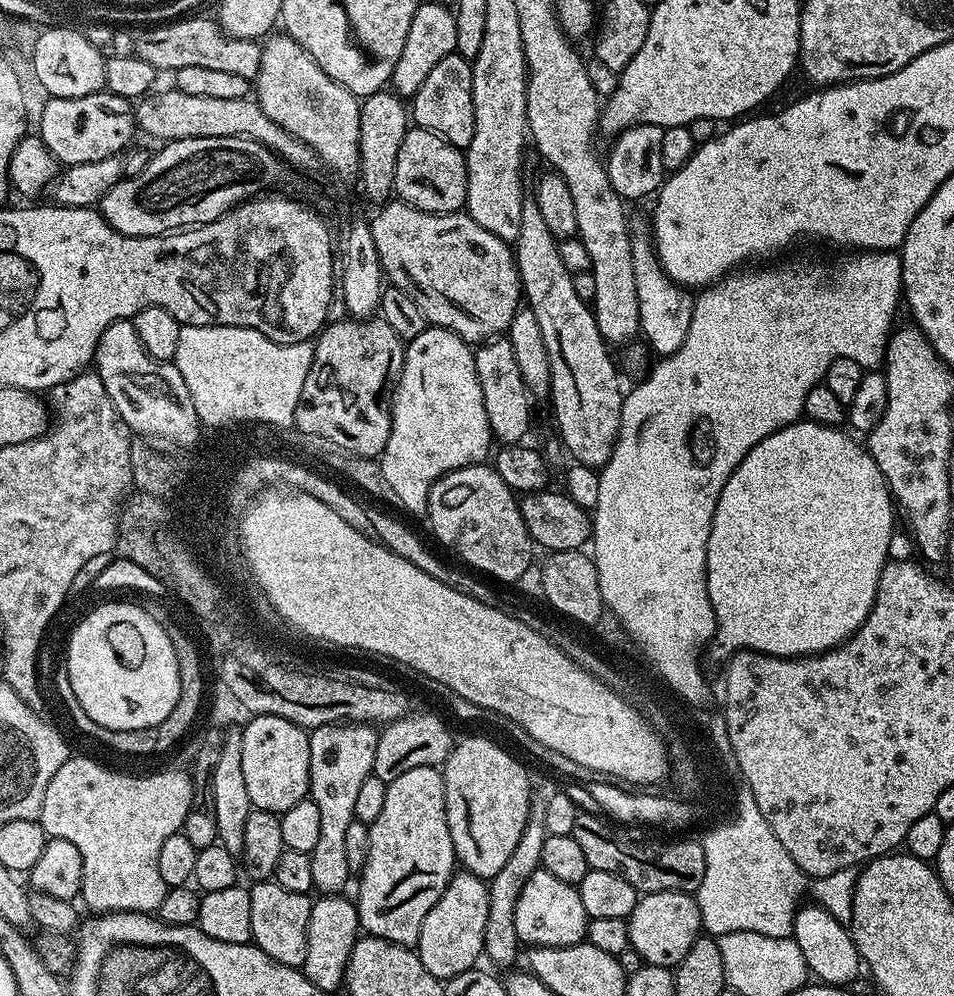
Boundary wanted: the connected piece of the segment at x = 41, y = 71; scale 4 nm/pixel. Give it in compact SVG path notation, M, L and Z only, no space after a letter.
M45 27L36 37L30 53L32 72L36 80L48 91L49 97L82 98L104 88L104 61L106 57L90 46L83 31L68 34L63 27Z

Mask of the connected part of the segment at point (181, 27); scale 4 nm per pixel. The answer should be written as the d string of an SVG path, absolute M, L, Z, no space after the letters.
M198 14L189 15L189 20L177 18L149 27L149 32L141 40L139 37L135 41L135 55L150 62L150 66L161 73L174 74L186 66L202 66L202 70L222 70L225 74L238 74L238 78L255 81L260 65L261 45L255 40L227 36L215 19L203 20L196 15Z

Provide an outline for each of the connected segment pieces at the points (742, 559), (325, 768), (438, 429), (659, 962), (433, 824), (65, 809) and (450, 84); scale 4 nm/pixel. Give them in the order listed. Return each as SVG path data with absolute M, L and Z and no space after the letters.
M801 418L795 424L786 426L782 430L778 430L774 434L770 434L766 438L762 438L762 442L758 442L758 446L754 446L750 450L750 454L746 454L746 458L742 458L742 462L734 470L734 474L730 474L730 478L726 482L726 486L722 486L720 497L718 498L718 506L714 510L714 518L710 526L710 538L708 539L708 549L706 550L706 574L708 575L708 593L710 594L710 602L714 606L714 614L716 615L716 627L718 636L723 643L727 644L729 649L743 650L745 652L761 652L767 656L786 656L795 658L797 656L817 656L820 652L828 652L831 648L836 648L839 644L843 644L853 634L860 629L862 622L866 622L866 618L870 614L870 610L874 606L874 598L878 594L878 582L882 578L882 570L884 565L890 559L888 551L892 548L892 508L894 512L894 497L888 490L888 483L884 480L882 470L878 470L878 466L874 462L874 458L868 453L867 447L863 443L860 444L855 440L855 435L847 436L845 429L840 426L831 424L819 424L807 418Z
M323 724L308 732L310 742L310 782L308 790L310 798L322 813L322 834L318 838L318 846L311 852L310 870L314 877L313 889L320 894L340 894L345 891L350 873L346 866L346 829L354 819L354 801L362 782L372 775L374 766L374 750L378 750L380 732L367 724Z
M435 326L425 328L422 334L418 334L418 338L407 341L404 369L398 373L390 399L392 425L390 438L378 457L380 475L386 488L388 484L389 490L396 495L397 502L406 511L424 514L428 510L430 490L444 475L471 464L485 463L493 451L494 437L490 430L490 422L486 418L482 386L478 382L475 351L468 341L450 330Z
M645 892L629 914L630 947L642 954L644 963L675 969L686 958L690 946L700 939L700 908L691 892Z
M418 766L415 770L406 770L406 774L398 774L398 778L387 781L387 786L386 803L383 804L382 810L378 814L378 818L374 818L374 822L368 825L370 850L366 854L364 869L358 873L360 889L357 890L356 896L354 895L354 903L358 910L360 927L367 935L386 938L395 944L415 946L418 942L418 934L422 930L422 921L426 918L426 914L430 914L430 910L434 910L438 898L442 898L446 886L452 880L453 875L458 868L454 842L450 838L450 830L448 829L448 823L446 822L446 810L444 809L444 777L439 767L431 768L430 766Z
M73 755L62 766L58 766L58 774L50 778L46 786L46 794L42 798L42 810L38 817L40 825L44 827L45 837L66 838L66 842L74 842L78 846L78 851L82 853L82 886L80 896L84 904L96 914L105 912L146 912L155 913L162 906L162 898L166 898L169 887L166 882L162 882L162 873L158 871L158 854L162 850L162 842L170 838L173 834L181 831L184 826L186 814L192 809L194 803L193 777L184 772L152 772L149 776L127 776L124 772L111 772L108 768L103 768L96 760L91 760L88 756Z
M451 52L443 56L426 74L426 82L418 86L416 95L410 100L410 120L415 127L425 128L434 134L438 134L446 142L450 142L461 150L467 150L470 146L470 138L474 138L474 94L472 93L472 61L460 56L457 52Z

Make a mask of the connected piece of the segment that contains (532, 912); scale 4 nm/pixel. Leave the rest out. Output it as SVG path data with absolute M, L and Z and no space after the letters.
M541 867L530 874L526 886L522 886L522 894L518 894L518 906L514 910L514 926L524 946L565 948L579 944L587 937L589 919L586 906L582 906L579 887L562 882L562 878L554 878L554 874Z

